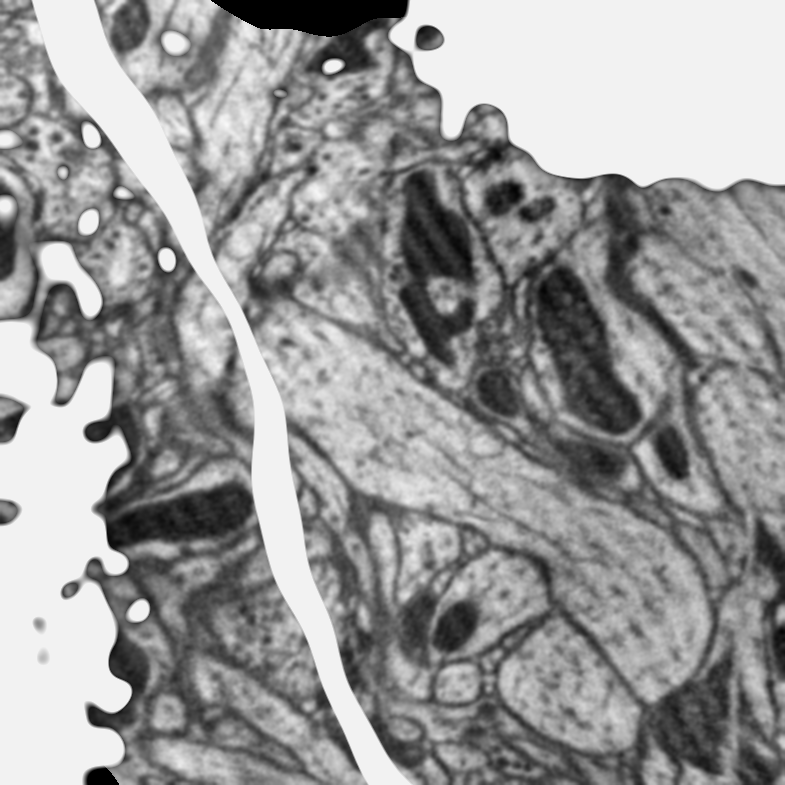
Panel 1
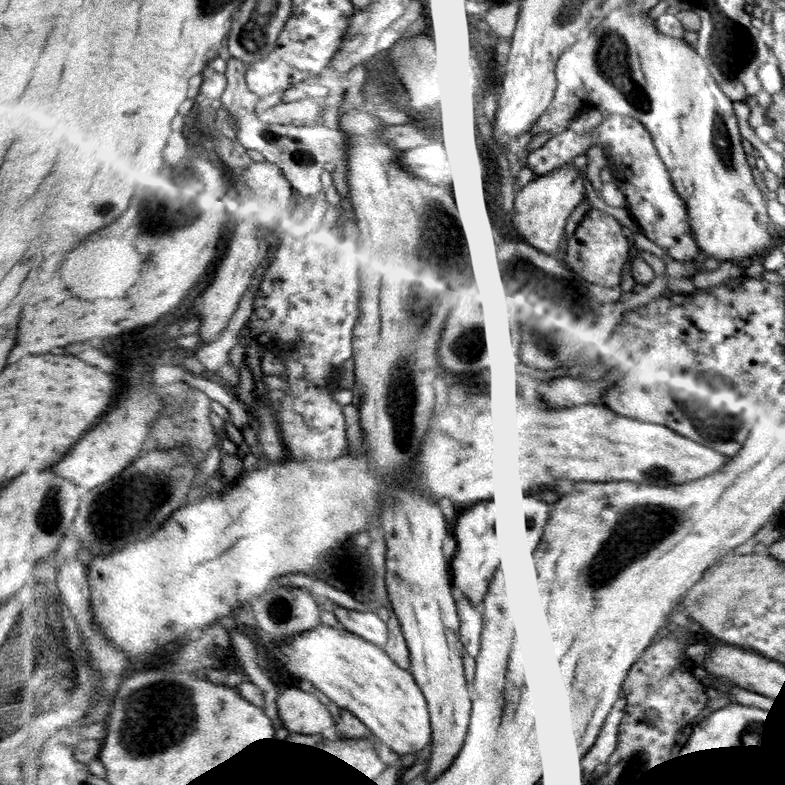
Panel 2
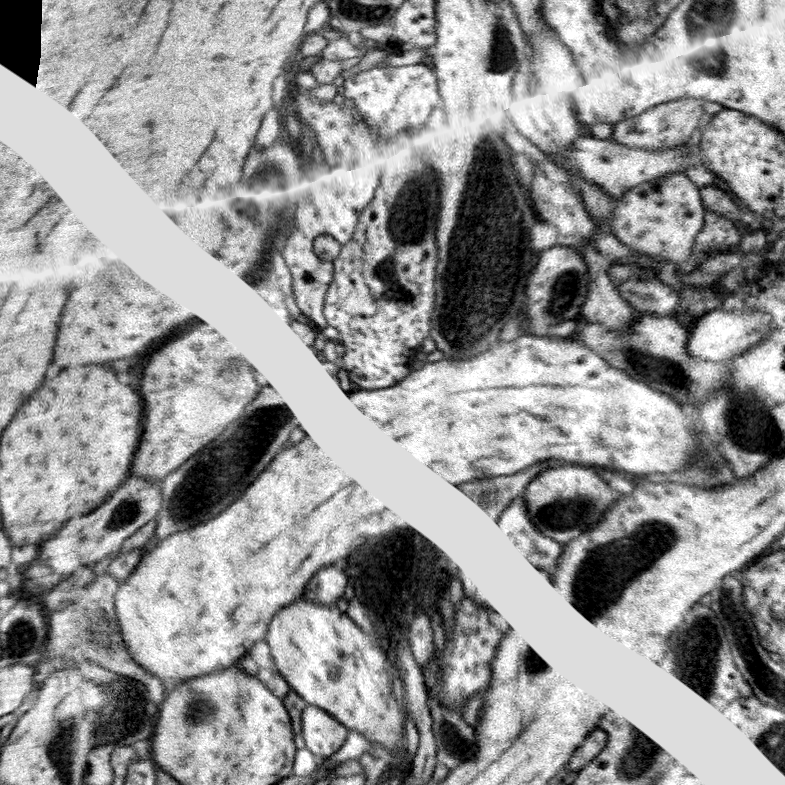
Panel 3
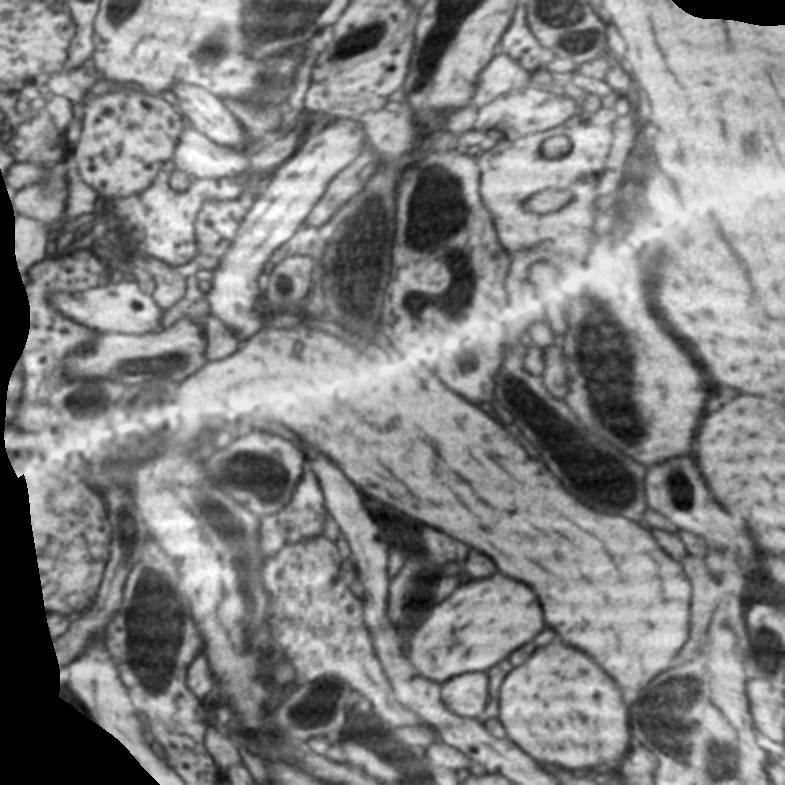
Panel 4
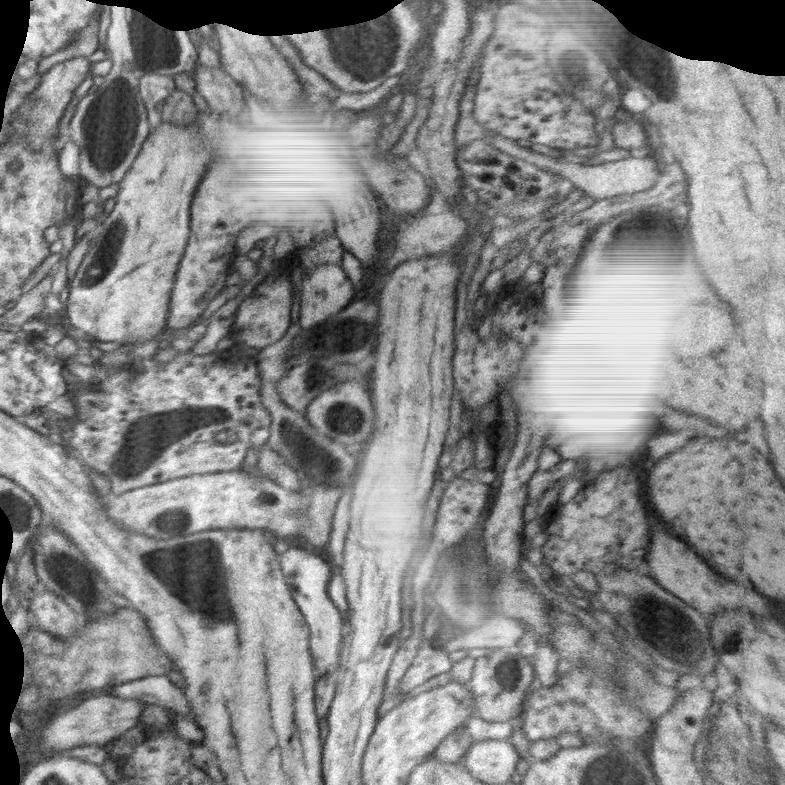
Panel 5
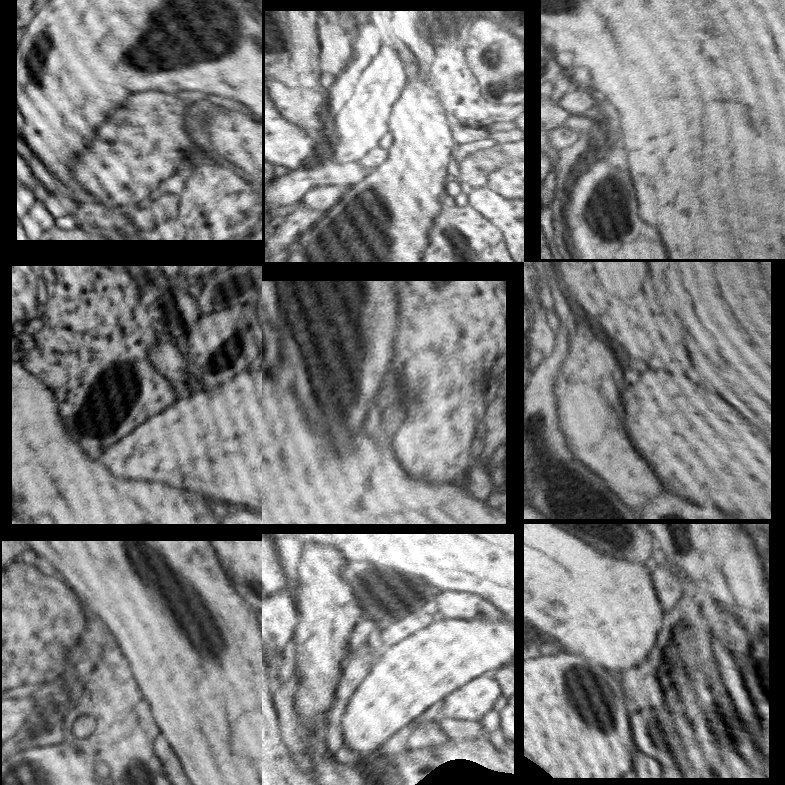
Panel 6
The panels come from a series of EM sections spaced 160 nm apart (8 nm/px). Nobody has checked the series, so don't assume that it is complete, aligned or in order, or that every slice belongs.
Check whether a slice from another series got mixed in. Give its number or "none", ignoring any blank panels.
none

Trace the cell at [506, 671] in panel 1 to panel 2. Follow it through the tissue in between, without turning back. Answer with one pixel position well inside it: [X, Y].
[180, 747]

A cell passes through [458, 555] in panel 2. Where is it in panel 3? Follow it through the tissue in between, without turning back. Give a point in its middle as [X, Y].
[560, 502]

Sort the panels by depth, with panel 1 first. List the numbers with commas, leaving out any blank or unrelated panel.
1, 4, 3, 6, 2, 5

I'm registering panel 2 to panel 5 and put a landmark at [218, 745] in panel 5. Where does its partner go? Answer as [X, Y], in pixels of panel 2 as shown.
[602, 690]

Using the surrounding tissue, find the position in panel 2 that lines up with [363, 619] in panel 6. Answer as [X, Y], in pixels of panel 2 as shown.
[392, 603]

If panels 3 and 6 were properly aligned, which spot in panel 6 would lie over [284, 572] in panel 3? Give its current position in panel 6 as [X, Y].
[504, 588]

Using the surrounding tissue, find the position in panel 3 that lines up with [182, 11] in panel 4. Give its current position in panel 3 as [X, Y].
[758, 10]

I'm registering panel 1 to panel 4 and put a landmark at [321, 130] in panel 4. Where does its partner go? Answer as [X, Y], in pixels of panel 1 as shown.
[297, 146]

